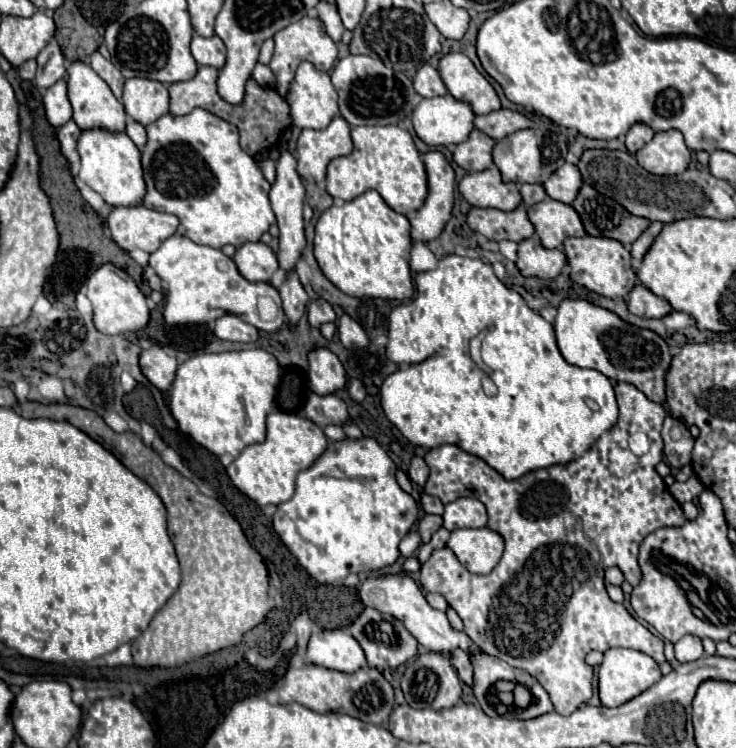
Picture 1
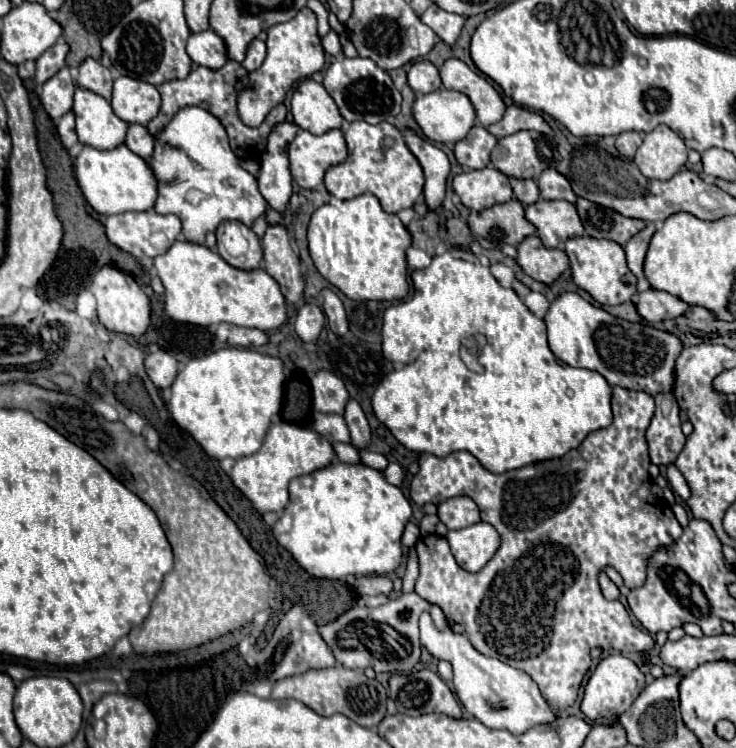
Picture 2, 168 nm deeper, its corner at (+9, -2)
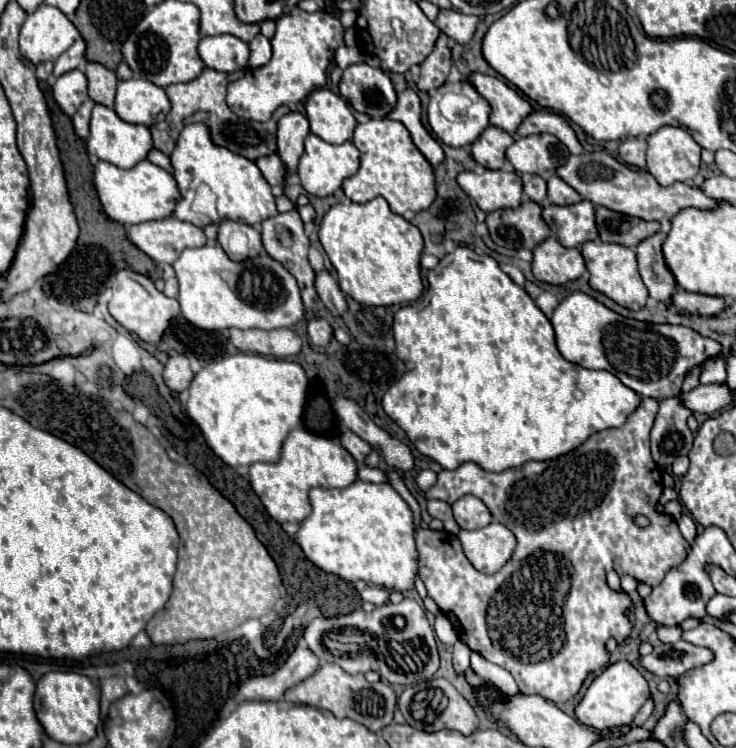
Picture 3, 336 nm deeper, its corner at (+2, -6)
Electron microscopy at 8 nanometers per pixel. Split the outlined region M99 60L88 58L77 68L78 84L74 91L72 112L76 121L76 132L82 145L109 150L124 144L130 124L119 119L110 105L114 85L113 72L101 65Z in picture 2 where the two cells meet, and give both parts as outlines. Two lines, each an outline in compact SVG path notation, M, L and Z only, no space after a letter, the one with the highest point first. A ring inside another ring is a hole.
M85 59L77 68L79 73L77 85L89 89L111 102L115 75L111 69L107 69L101 64L96 59Z
M75 88L72 112L82 145L109 150L124 144L130 124L119 119L107 99L89 89Z

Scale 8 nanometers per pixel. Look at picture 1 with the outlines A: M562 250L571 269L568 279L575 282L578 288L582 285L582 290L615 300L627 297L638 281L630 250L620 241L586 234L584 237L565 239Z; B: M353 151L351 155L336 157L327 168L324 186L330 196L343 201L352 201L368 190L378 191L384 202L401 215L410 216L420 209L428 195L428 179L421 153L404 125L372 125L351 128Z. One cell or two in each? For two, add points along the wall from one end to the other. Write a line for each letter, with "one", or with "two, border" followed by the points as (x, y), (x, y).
A: one
B: one

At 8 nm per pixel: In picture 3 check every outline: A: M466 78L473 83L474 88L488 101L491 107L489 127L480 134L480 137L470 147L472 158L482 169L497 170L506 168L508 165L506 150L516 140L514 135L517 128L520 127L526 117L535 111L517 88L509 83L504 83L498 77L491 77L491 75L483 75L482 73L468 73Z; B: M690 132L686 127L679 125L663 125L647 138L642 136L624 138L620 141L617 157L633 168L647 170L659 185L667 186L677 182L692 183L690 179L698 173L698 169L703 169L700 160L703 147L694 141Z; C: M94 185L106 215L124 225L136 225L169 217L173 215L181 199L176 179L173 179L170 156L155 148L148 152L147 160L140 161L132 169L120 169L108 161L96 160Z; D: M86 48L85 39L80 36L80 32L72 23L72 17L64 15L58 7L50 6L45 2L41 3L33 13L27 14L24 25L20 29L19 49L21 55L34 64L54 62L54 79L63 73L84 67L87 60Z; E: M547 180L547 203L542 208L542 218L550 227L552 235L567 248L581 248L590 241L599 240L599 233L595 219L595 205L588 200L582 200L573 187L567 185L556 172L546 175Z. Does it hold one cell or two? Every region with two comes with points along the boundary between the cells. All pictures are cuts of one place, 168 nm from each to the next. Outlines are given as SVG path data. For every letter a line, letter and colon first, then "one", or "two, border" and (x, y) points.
A: two, border (489, 124), (499, 126), (513, 135)
B: two, border (647, 138), (645, 153), (645, 168)
C: two, border (147, 160), (161, 166), (172, 174)
D: two, border (80, 37), (67, 49), (55, 62)
E: two, border (583, 200), (566, 205), (547, 203)

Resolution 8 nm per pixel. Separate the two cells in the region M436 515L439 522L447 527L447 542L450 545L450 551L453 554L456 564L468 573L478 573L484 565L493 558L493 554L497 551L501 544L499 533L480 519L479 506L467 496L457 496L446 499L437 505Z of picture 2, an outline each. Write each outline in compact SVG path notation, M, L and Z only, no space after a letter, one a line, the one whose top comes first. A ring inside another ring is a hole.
M467 496L451 497L439 503L436 515L448 530L464 529L482 520L479 506Z
M483 520L464 529L448 530L446 539L456 564L472 574L493 558L501 544L499 533Z

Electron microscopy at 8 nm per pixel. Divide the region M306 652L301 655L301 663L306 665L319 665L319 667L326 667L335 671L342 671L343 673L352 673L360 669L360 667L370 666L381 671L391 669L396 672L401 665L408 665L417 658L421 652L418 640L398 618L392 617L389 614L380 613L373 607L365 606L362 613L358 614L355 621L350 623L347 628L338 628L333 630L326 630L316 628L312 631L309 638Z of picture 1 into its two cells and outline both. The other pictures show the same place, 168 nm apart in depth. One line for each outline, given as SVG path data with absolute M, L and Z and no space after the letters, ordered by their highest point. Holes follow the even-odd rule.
M365 606L362 613L347 627L347 632L350 632L351 637L362 647L367 666L381 671L388 668L396 672L398 667L408 665L421 652L417 638L406 630L402 621L389 614L380 613L373 607Z
M316 628L309 638L301 663L319 665L343 673L352 673L367 666L362 647L347 628L326 630Z

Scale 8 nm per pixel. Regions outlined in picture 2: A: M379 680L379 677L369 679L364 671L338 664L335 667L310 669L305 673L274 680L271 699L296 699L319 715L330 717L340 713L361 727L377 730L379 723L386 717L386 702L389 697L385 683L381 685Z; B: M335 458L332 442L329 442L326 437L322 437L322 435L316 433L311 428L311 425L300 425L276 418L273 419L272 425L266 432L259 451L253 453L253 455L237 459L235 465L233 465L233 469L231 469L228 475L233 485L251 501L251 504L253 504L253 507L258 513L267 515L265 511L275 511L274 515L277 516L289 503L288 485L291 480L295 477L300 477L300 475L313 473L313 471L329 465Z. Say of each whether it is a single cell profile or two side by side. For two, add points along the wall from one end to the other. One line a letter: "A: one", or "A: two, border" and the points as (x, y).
A: one
B: one

